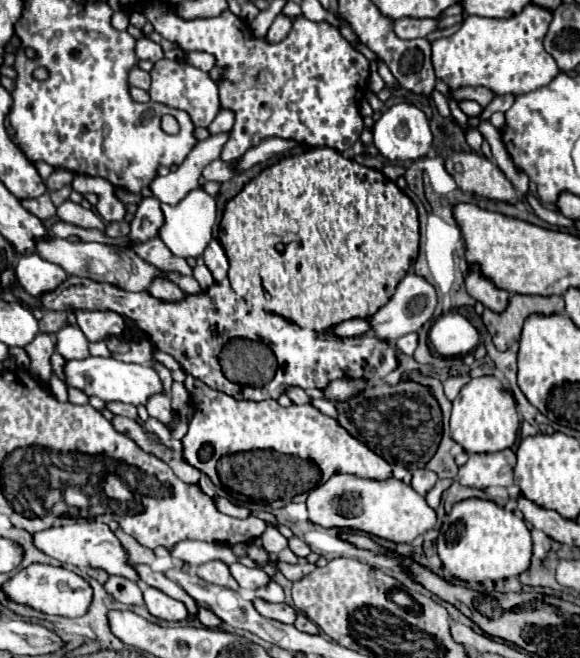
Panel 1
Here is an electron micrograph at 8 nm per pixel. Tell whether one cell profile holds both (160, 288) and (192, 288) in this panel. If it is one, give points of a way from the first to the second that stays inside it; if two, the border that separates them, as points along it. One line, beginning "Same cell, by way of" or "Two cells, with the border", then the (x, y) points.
Two cells, with the border (161, 276), (167, 277), (167, 280), (173, 281), (176, 285), (178, 285), (180, 289), (182, 289), (182, 291), (185, 294)

